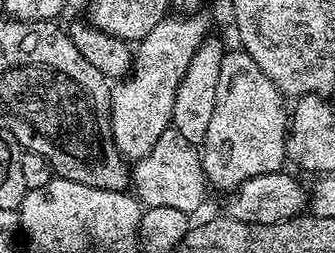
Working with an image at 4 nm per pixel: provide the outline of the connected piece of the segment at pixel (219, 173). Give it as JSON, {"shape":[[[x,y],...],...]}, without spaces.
{"shape":[[[243,50],[226,51],[223,62],[219,66],[219,86],[215,86],[215,114],[211,114],[211,122],[207,126],[207,134],[201,165],[205,171],[205,179],[210,185],[224,190],[239,187],[256,176],[280,172],[286,167],[285,137],[287,135],[287,108],[284,108],[281,91],[255,66],[255,58],[248,56]]]}

